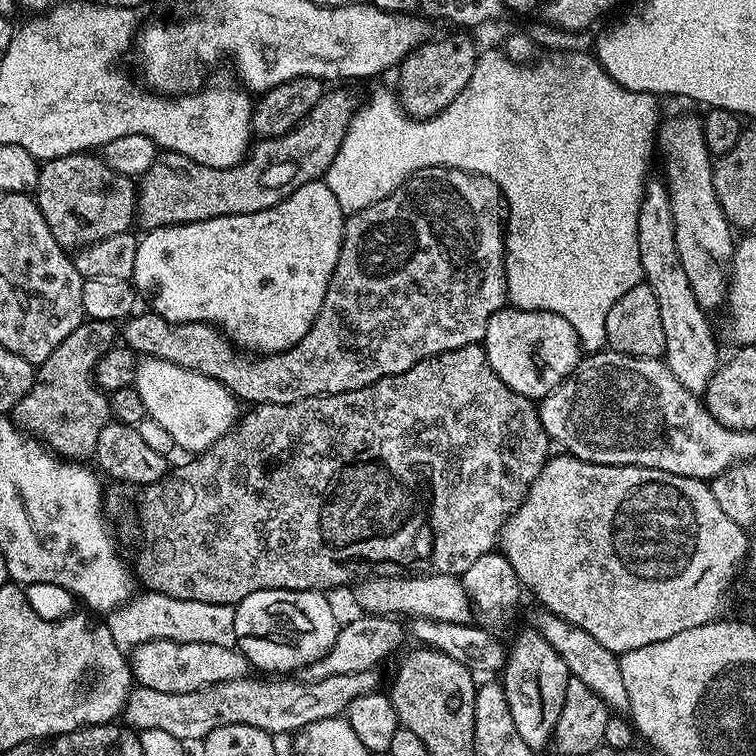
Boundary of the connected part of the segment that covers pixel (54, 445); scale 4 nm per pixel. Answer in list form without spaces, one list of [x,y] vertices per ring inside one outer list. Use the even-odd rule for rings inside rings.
[[[85,319],[78,326],[78,330],[71,332],[58,345],[58,350],[54,350],[54,354],[50,354],[50,358],[46,358],[46,362],[42,362],[35,369],[33,385],[10,413],[16,427],[36,437],[41,444],[51,448],[65,460],[91,461],[96,455],[98,434],[102,434],[102,430],[110,422],[110,400],[96,384],[96,364],[104,353],[114,347],[117,340],[118,328],[113,321]]]

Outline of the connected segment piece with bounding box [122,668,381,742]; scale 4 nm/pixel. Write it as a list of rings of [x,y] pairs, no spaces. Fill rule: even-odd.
[[[376,668],[362,670],[358,674],[334,674],[330,678],[321,680],[303,680],[297,678],[260,678],[264,680],[231,680],[215,684],[209,688],[203,688],[200,692],[187,692],[186,694],[166,694],[162,690],[150,690],[149,688],[133,687],[131,694],[122,713],[122,720],[127,727],[133,730],[166,730],[174,738],[183,742],[203,742],[212,730],[218,730],[218,726],[230,726],[241,724],[242,726],[256,726],[258,730],[266,730],[270,733],[291,732],[293,734],[300,729],[310,726],[310,722],[320,722],[322,718],[334,718],[347,713],[350,702],[362,694],[370,694],[381,687],[379,671]]]

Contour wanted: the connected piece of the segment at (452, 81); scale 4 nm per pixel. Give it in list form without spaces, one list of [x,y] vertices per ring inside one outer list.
[[[456,30],[453,36],[439,36],[418,46],[415,52],[405,56],[398,65],[400,107],[405,114],[416,120],[429,120],[431,116],[446,110],[446,106],[450,106],[450,102],[454,102],[454,98],[466,90],[466,82],[470,82],[470,74],[474,74],[478,47],[468,37],[471,35]]]

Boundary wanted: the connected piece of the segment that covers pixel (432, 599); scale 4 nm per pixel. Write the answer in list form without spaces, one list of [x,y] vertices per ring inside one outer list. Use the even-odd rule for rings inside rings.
[[[396,574],[400,576],[372,576],[361,582],[356,600],[359,611],[374,616],[393,618],[419,618],[438,622],[467,624],[473,619],[474,605],[464,589],[463,583],[455,576],[439,574]]]

